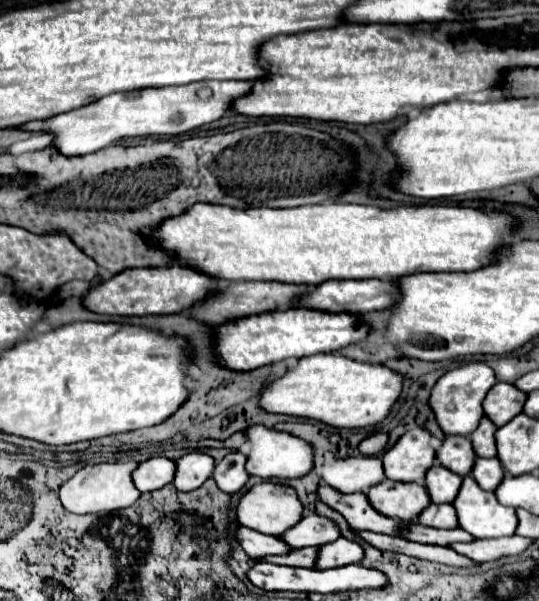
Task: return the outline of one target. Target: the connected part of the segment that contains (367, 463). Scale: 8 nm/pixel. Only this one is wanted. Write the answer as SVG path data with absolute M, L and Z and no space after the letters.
M360 456L334 460L322 466L324 484L350 494L350 492L368 492L372 486L384 480L384 466L380 456Z

